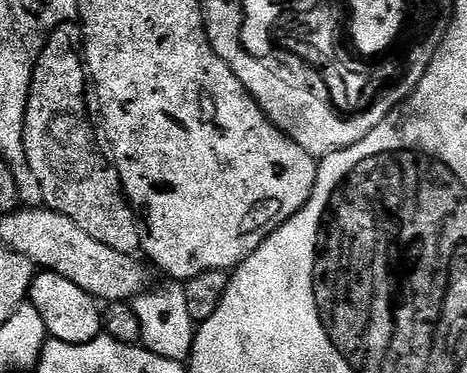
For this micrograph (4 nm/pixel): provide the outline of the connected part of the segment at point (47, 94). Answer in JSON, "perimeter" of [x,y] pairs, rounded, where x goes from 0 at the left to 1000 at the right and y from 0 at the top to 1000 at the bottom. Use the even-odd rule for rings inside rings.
{"perimeter":[[[139,62],[124,70],[103,97],[103,110],[94,118],[94,131],[86,139],[69,193],[51,322],[56,426],[64,437],[64,458],[73,458],[81,493],[90,501],[94,550],[101,558],[158,587],[158,598],[167,598],[167,609],[176,609],[184,630],[201,630],[201,641],[210,641],[214,651],[227,651],[227,662],[244,662],[244,673],[289,681],[300,668],[304,606],[291,579],[291,563],[285,560],[274,525],[266,517],[246,440],[210,375],[208,338],[206,346],[197,338],[197,314],[188,306],[188,282],[178,260],[180,228],[184,239],[176,78],[169,64]]]}

